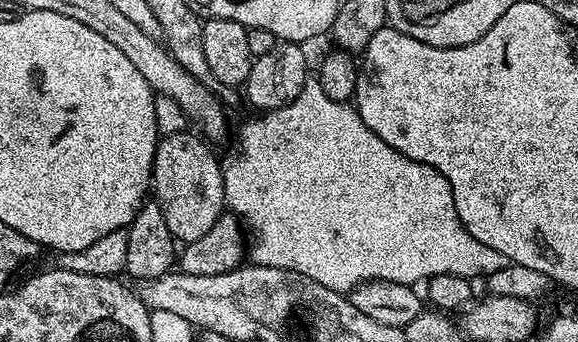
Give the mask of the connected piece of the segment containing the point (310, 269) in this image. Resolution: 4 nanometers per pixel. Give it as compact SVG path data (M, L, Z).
M308 78L307 83L301 89L301 93L297 93L297 97L291 102L286 103L283 107L278 107L275 111L268 111L260 114L259 119L251 119L239 131L239 136L235 139L235 148L228 153L227 159L222 160L223 168L223 201L229 208L231 214L241 217L245 224L246 230L249 232L249 259L254 266L257 267L285 267L289 271L296 271L305 277L309 277L313 281L317 281L321 285L325 285L329 289L340 293L349 293L357 285L361 285L365 281L373 281L374 279L384 279L385 281L393 281L394 283L405 283L408 285L419 285L424 281L432 279L437 275L456 275L457 277L465 277L472 281L478 280L478 275L495 275L498 271L508 270L509 264L505 253L497 253L497 249L489 249L489 245L481 245L481 241L477 241L477 237L473 237L461 225L461 221L457 217L457 205L453 205L453 189L449 185L449 181L445 181L445 177L441 177L441 173L437 173L437 169L433 169L429 165L425 165L421 161L413 161L409 157L405 157L401 153L397 153L397 149L393 149L389 145L385 145L385 141L381 141L381 137L377 137L377 133L373 133L369 129L369 125L365 125L365 121L361 121L358 111L355 110L351 103L342 103L341 101L333 101L325 94L325 89L321 89L318 78Z

